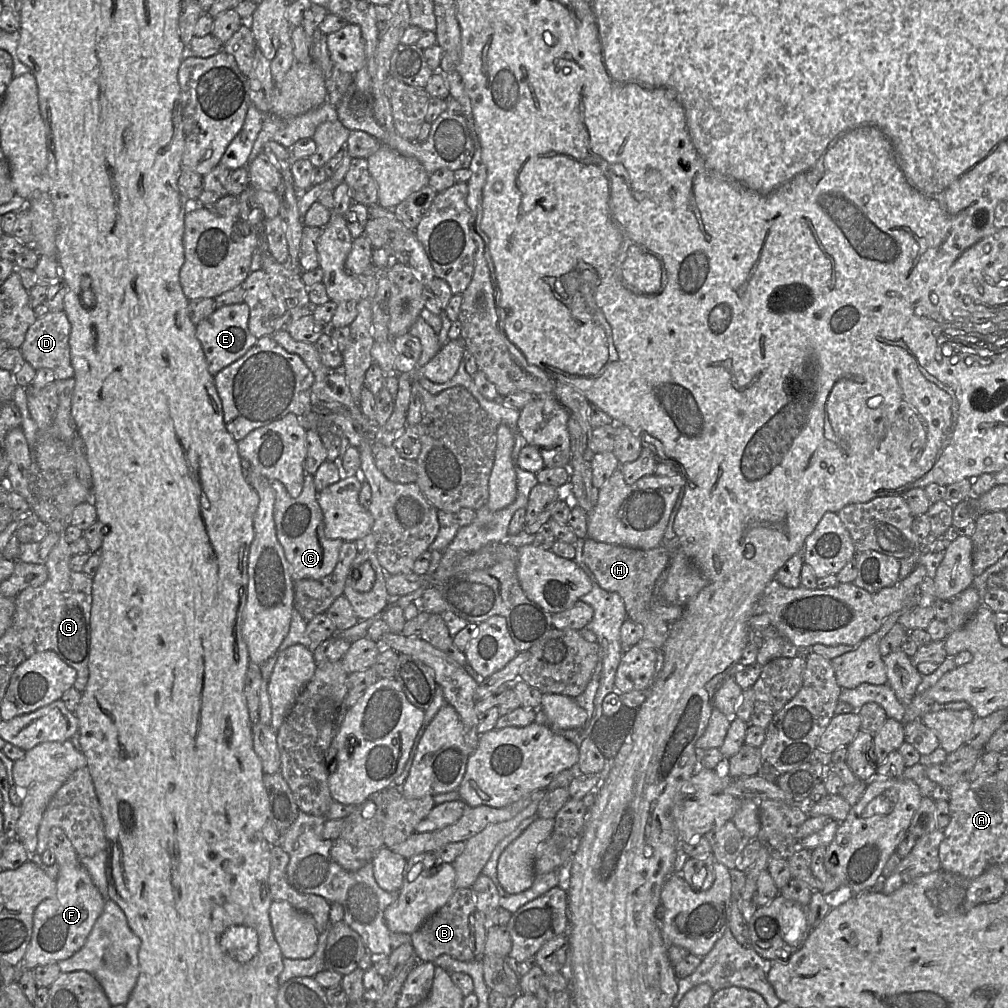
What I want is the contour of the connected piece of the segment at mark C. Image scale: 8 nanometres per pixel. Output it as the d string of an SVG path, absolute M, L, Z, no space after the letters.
M305 474L301 494L293 498L287 492L282 482L270 480L275 491L274 521L277 538L282 545L289 564L289 574L292 580L318 580L329 575L336 567L339 551L344 541L330 539L325 535L323 512L317 500L318 491L314 477Z

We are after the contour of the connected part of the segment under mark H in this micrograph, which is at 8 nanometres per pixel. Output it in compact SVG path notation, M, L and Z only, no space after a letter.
M586 538L583 559L601 588L621 596L627 616L643 629L643 641L662 651L669 635L669 624L651 610L656 580L669 565L671 554L664 544L650 550L608 544Z

